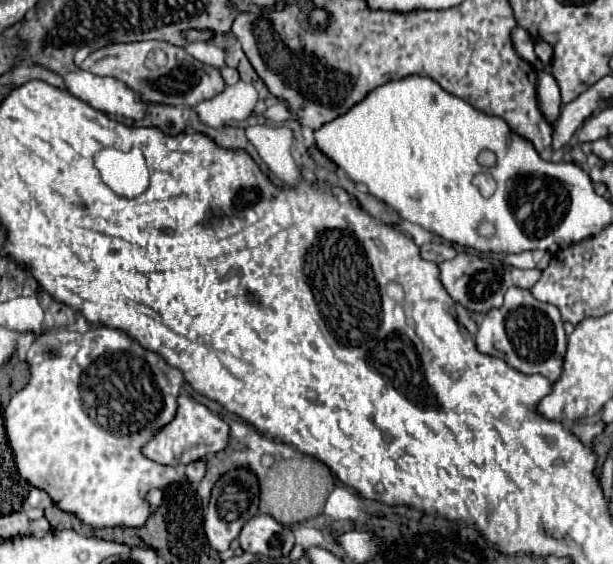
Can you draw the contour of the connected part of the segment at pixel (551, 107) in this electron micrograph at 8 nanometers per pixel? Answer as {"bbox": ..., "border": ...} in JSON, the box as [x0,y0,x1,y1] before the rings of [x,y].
{"bbox":[537,71,561,123],"border":[[[539,71],[537,99],[539,99],[539,109],[541,109],[543,117],[549,123],[553,123],[561,111],[561,95],[559,95],[559,87],[557,87],[557,81],[553,79],[553,75],[549,75],[545,71]]]}

